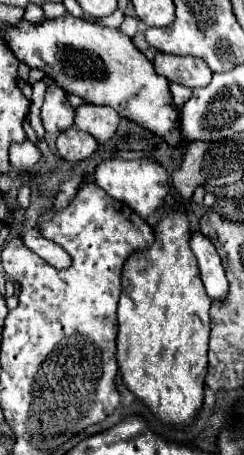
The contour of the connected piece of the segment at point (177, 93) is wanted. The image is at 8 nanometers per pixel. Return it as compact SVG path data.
M170 84L170 92L172 92L172 98L174 98L174 106L180 108L188 102L188 98L192 96L192 90L190 88L184 88L180 84Z

